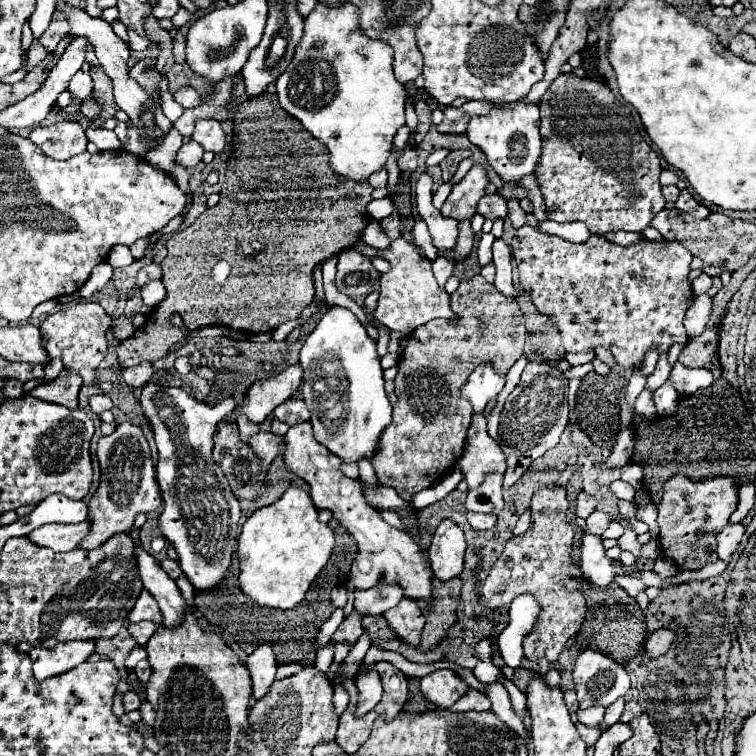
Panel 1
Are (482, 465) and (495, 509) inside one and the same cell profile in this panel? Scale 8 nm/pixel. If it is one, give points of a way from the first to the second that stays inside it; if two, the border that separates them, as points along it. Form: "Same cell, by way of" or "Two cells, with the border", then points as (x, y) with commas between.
Two cells, with the border (468, 491), (473, 491), (475, 488), (478, 488), (488, 475), (503, 475)

